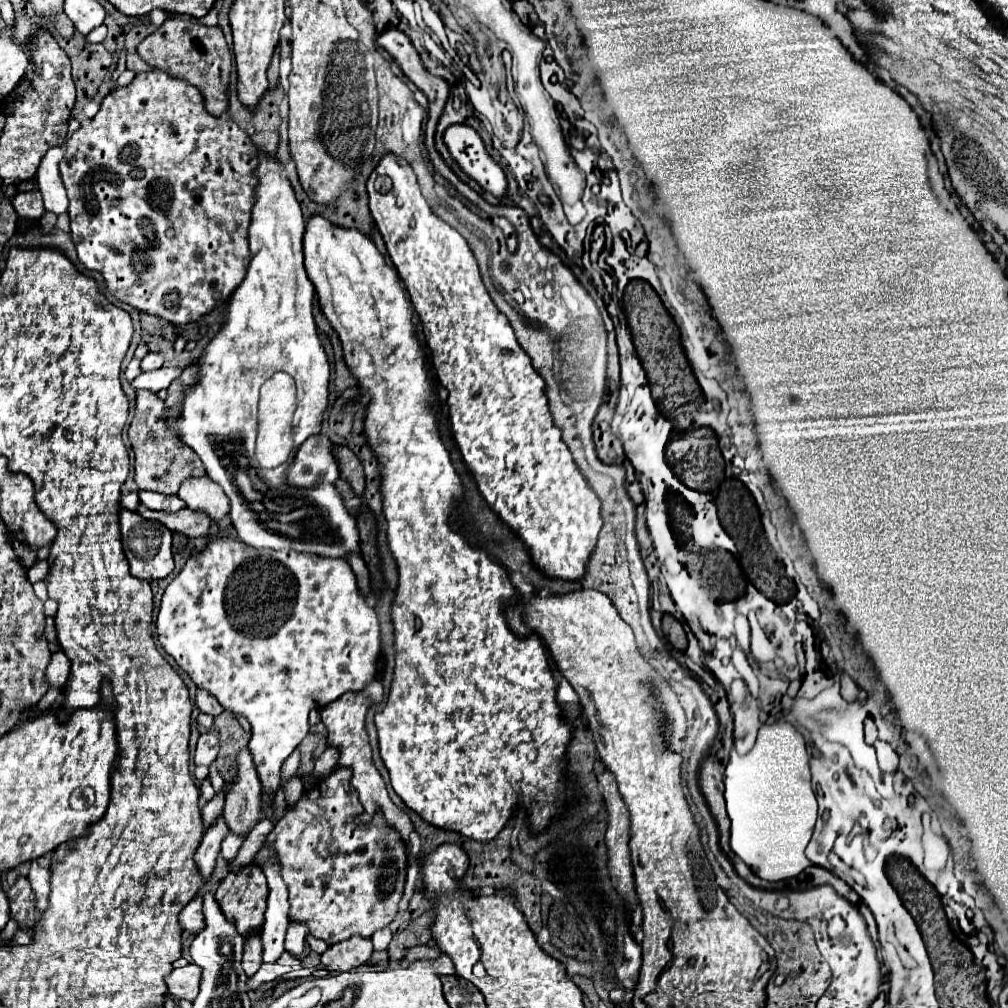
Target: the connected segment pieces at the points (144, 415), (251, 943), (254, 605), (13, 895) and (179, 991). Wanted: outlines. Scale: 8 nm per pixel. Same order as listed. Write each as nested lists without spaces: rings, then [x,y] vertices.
[[[136,391],[136,415],[134,415],[134,419],[132,419],[132,425],[130,425],[130,429],[128,429],[128,437],[130,437],[130,445],[132,445],[132,449],[134,449],[134,457],[136,457],[136,471],[134,471],[134,481],[136,481],[136,485],[138,485],[138,489],[148,489],[148,491],[158,491],[158,493],[164,493],[164,495],[176,495],[178,493],[178,487],[180,487],[180,483],[184,481],[184,479],[188,479],[188,477],[204,477],[206,473],[204,473],[204,465],[200,465],[200,457],[196,457],[196,453],[192,453],[192,449],[188,449],[188,445],[184,445],[184,443],[168,443],[170,439],[168,437],[164,437],[166,433],[158,433],[156,431],[156,427],[154,427],[154,413],[160,413],[160,411],[154,411],[154,409],[164,409],[164,403],[156,397],[156,393],[152,393],[152,391]]]
[[[256,931],[256,933],[248,933],[246,937],[242,967],[248,973],[248,977],[252,977],[252,973],[256,973],[260,965],[262,965],[262,943],[260,943],[260,931]]]
[[[214,539],[208,543],[208,547],[196,555],[192,555],[184,569],[180,571],[180,575],[166,587],[162,603],[160,603],[160,611],[158,611],[158,621],[156,621],[156,633],[158,633],[158,641],[162,645],[162,649],[174,657],[174,661],[178,663],[178,667],[188,673],[188,677],[194,681],[194,685],[198,689],[206,689],[210,691],[220,705],[226,711],[232,713],[242,713],[250,725],[252,725],[252,739],[248,743],[248,749],[252,753],[254,759],[254,767],[258,771],[258,777],[262,781],[262,791],[268,797],[268,807],[264,809],[264,817],[270,819],[274,825],[278,821],[278,817],[274,815],[274,795],[280,789],[282,783],[282,765],[284,761],[290,757],[290,753],[300,745],[300,741],[308,735],[308,713],[310,709],[324,707],[332,701],[336,701],[338,697],[342,697],[348,691],[360,691],[364,689],[376,673],[376,657],[378,657],[378,649],[380,649],[380,625],[378,625],[378,617],[376,611],[372,607],[366,605],[364,597],[360,595],[360,591],[356,591],[356,577],[348,565],[346,559],[328,559],[328,557],[318,557],[318,555],[308,555],[308,553],[298,553],[294,549],[284,549],[284,551],[272,551],[272,549],[254,549],[248,547],[242,541],[236,539]]]
[[[18,877],[18,881],[8,891],[12,919],[16,919],[18,927],[22,927],[22,929],[32,927],[38,921],[38,915],[40,915],[34,907],[34,895],[30,891],[32,889],[30,889],[26,877]]]
[[[188,963],[182,969],[172,969],[172,973],[166,977],[168,993],[176,999],[194,1001],[200,987],[200,975],[202,975],[202,969],[194,963]]]

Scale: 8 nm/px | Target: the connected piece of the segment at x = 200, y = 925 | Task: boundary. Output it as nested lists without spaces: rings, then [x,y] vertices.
[[[196,895],[182,911],[180,911],[180,925],[186,933],[200,933],[204,929],[204,913],[202,913],[202,895]]]

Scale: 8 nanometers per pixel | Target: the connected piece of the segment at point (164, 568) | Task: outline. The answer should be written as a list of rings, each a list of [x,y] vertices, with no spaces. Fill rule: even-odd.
[[[120,511],[120,527],[122,527],[122,545],[124,553],[130,563],[130,573],[136,579],[164,579],[174,569],[174,555],[172,555],[172,531],[162,525],[160,521],[148,521],[134,511]]]

